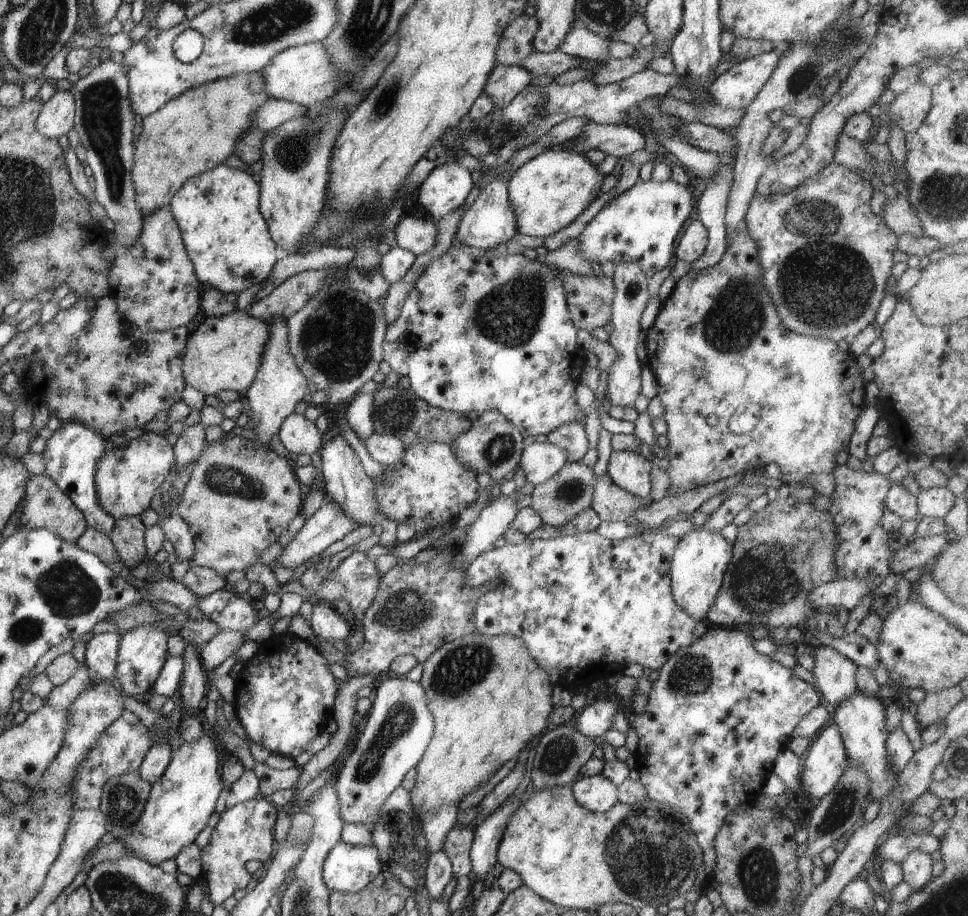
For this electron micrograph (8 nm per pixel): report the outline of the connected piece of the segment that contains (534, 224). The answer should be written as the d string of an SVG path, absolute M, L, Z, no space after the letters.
M564 148L548 149L529 160L507 182L517 232L546 239L566 228L599 196L604 177L585 155Z

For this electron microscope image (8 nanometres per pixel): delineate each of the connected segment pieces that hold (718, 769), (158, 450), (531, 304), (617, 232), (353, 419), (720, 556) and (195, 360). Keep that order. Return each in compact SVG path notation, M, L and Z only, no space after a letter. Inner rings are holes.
M710 625L701 639L696 640L689 647L682 647L674 652L667 662L662 665L662 668L659 668L660 674L652 683L651 691L647 694L647 707L641 714L632 711L629 718L629 728L633 725L639 738L639 745L635 752L636 769L640 774L639 781L644 786L647 796L652 800L672 805L680 809L688 817L695 832L697 843L701 846L703 852L703 865L707 877L713 874L715 868L717 854L713 842L720 827L724 824L724 819L741 804L752 805L756 802L758 796L762 793L764 783L773 772L774 759L788 745L792 737L792 731L805 714L808 714L812 708L820 704L820 694L816 692L814 686L798 679L792 669L776 662L770 655L758 653L752 645L753 640L750 631L730 630L730 628Z
M143 432L138 438L130 439L124 446L113 445L108 440L95 476L99 503L116 520L122 517L140 517L140 514L150 506L150 500L154 498L156 490L168 478L172 466L174 449L164 435Z
M452 245L444 256L433 260L428 268L425 268L414 288L408 293L399 317L387 326L383 342L383 360L390 364L392 371L396 372L400 378L408 376L411 389L415 392L415 395L420 396L429 405L465 416L469 412L480 414L484 410L498 410L502 419L514 424L522 432L523 437L538 436L538 434L546 436L554 429L573 421L585 424L586 411L578 405L574 396L576 396L575 390L580 384L579 376L586 366L586 351L581 350L576 339L578 328L572 322L571 312L567 306L566 293L562 284L564 274L565 272L550 268L536 259L530 260L524 255L495 259L482 249L475 249L466 245L456 248Z
M672 179L661 183L639 180L632 188L626 189L606 203L587 224L578 237L580 250L590 263L599 262L601 265L607 260L611 260L614 264L624 261L636 262L650 278L670 264L670 260L674 256L674 242L678 238L678 232L692 210L694 210L694 196L690 188L686 188Z
M373 393L357 394L343 411L350 428L362 441L374 434Z
M696 528L686 533L674 551L669 575L671 576L671 593L676 604L683 608L694 620L706 620L706 613L713 606L723 586L723 578L730 564L732 545L720 533Z
M235 310L224 316L206 317L204 322L192 332L183 352L183 376L186 380L186 386L199 390L204 396L208 394L217 396L224 390L234 390L238 393L246 392L260 366L268 335L269 324L253 317L246 311Z

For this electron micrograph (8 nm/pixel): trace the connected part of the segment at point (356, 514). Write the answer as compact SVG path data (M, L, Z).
M341 435L326 438L323 447L319 450L316 460L320 469L322 488L328 494L328 500L336 503L352 520L359 525L380 526L383 531L380 536L380 544L390 546L397 542L395 520L389 519L388 515L381 513L377 507L375 497L375 482L364 473L362 463L356 452Z

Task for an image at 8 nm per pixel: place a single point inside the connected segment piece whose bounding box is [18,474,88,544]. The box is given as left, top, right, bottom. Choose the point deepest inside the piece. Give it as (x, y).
(45, 506)

